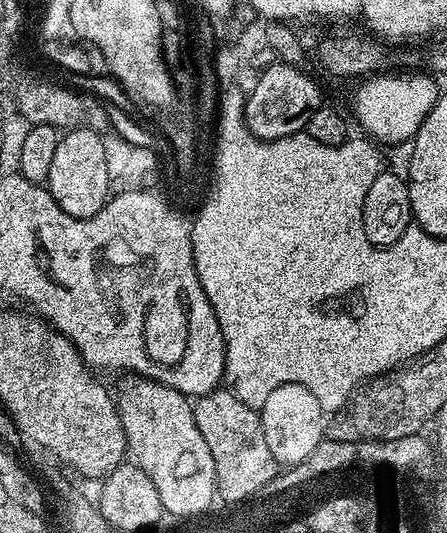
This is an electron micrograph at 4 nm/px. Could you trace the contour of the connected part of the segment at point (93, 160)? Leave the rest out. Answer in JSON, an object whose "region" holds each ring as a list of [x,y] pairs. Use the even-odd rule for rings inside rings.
{"region":[[[80,126],[60,135],[45,187],[55,199],[55,204],[61,206],[61,210],[69,214],[72,220],[93,218],[93,214],[100,212],[112,195],[112,171],[112,165],[107,165],[107,148],[102,138],[93,129]]]}

